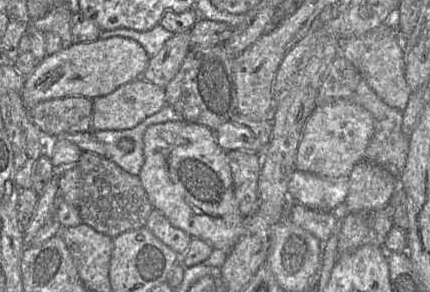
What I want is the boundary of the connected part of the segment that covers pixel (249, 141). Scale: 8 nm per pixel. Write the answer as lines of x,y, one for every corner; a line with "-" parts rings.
228,121
220,125
213,133
218,146
227,152
243,150
261,153
264,148
251,130
244,125

